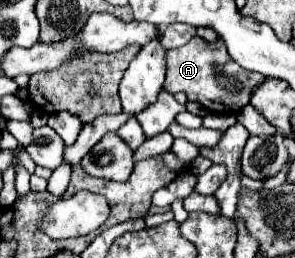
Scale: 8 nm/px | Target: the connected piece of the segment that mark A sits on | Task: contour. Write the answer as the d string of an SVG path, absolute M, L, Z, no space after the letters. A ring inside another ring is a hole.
M194 36L182 48L174 48L174 50L166 52L166 82L164 82L164 90L170 92L170 94L184 92L188 96L188 100L202 104L208 112L214 112L214 114L238 112L240 108L244 108L248 104L248 100L250 100L252 90L260 82L262 82L262 76L244 70L228 56L226 46L224 46L222 40L216 40L216 42L208 44L200 36ZM218 74L238 80L240 82L240 90L226 90L218 82Z

